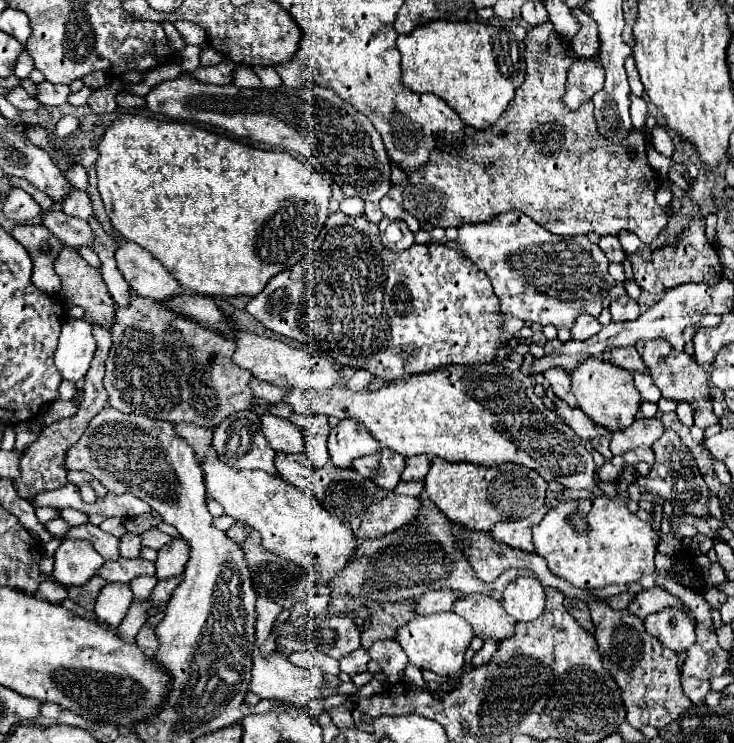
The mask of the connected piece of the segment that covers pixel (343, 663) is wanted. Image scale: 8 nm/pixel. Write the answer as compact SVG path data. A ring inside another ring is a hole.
M360 647L360 649L356 649L356 653L350 653L348 657L340 659L340 669L352 677L356 673L368 671L368 661L370 661L368 651Z

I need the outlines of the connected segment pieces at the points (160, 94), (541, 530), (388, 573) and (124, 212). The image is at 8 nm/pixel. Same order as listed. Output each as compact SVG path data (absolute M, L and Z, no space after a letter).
M182 73L180 77L172 81L164 81L156 85L146 95L146 105L152 113L162 113L166 117L172 117L176 121L202 121L210 123L214 127L222 127L226 131L236 133L238 137L248 137L258 143L266 143L272 147L296 151L304 157L318 157L326 163L326 171L334 177L334 183L344 191L344 197L360 197L364 201L378 203L386 193L390 191L390 159L382 145L380 135L376 133L374 125L364 117L360 111L356 111L352 105L344 103L332 89L290 89L286 85L280 85L278 89L240 89L236 85L206 85L194 79L190 73Z
M594 497L566 501L548 511L534 527L536 553L548 561L548 569L580 589L602 589L612 583L634 583L644 573L654 573L654 555L660 537L652 527L630 513L616 499Z
M422 493L420 497L420 513L408 525L388 533L380 539L366 539L358 543L356 561L344 569L332 581L332 595L352 593L360 597L368 597L374 601L396 601L396 599L418 599L432 589L458 589L462 593L488 593L490 589L504 591L508 581L520 576L532 576L529 569L511 568L504 572L494 583L484 583L476 577L472 567L468 565L464 553L456 547L452 527L444 513Z
M120 115L102 135L102 141L98 145L100 157L96 163L96 171L98 171L98 191L104 199L104 207L106 207L106 215L112 221L112 227L128 241L138 243L140 247L144 247L146 251L150 251L162 265L166 265L166 269L174 275L174 279L188 291L192 293L200 293L200 295L208 295L208 297L232 297L232 295L258 295L266 283L278 275L280 271L292 267L294 263L298 263L304 257L304 249L306 245L316 239L316 235L322 231L324 221L328 219L328 201L330 201L330 193L332 187L326 179L322 179L322 175L318 171L314 171L312 167L300 163L296 157L292 157L290 153L284 151L262 151L256 147L244 147L238 141L232 141L228 137L222 137L218 133L212 131L204 131L204 129L196 129L190 123L176 123L176 121L158 121L158 119L150 119L144 115Z

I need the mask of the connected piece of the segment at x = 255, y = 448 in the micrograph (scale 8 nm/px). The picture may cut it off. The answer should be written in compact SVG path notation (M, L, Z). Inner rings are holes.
M238 411L234 415L230 415L228 419L224 419L216 429L214 429L214 439L212 439L212 449L216 451L218 459L226 465L230 465L236 471L242 469L260 469L272 475L278 475L276 467L274 467L274 457L276 453L266 445L268 441L264 439L264 435L260 433L260 423L258 423L258 415L252 411Z

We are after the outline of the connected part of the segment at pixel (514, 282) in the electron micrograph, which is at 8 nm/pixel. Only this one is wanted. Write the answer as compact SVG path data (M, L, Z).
M502 213L496 221L484 225L462 225L458 229L458 245L462 253L488 275L496 297L500 299L500 309L506 315L518 317L522 321L532 321L540 325L554 325L556 329L572 329L580 313L600 317L612 301L620 299L626 289L624 283L616 283L608 275L608 259L602 249L588 241L586 235L578 237L560 237L552 235L540 225L532 223L530 217L522 213Z

